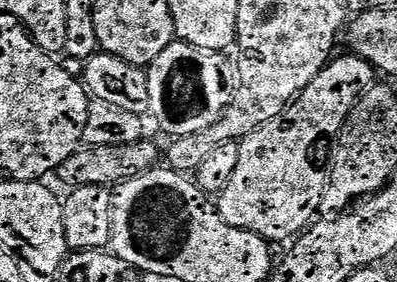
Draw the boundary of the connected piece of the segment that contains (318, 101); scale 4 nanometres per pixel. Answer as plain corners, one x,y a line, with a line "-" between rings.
345,52
342,58
334,57
317,73
315,80
311,80
311,84
307,84
307,88
303,88
285,110
279,112
279,116
267,120
259,128
255,128
255,132
237,142
239,160
235,164
235,173
231,180
227,180
227,188
223,188
215,198
217,210
227,224
257,233
266,242
276,244
296,239
318,217
325,185
329,183
327,167
335,139
344,130
345,121
360,96
374,85
373,73
373,63
360,54

